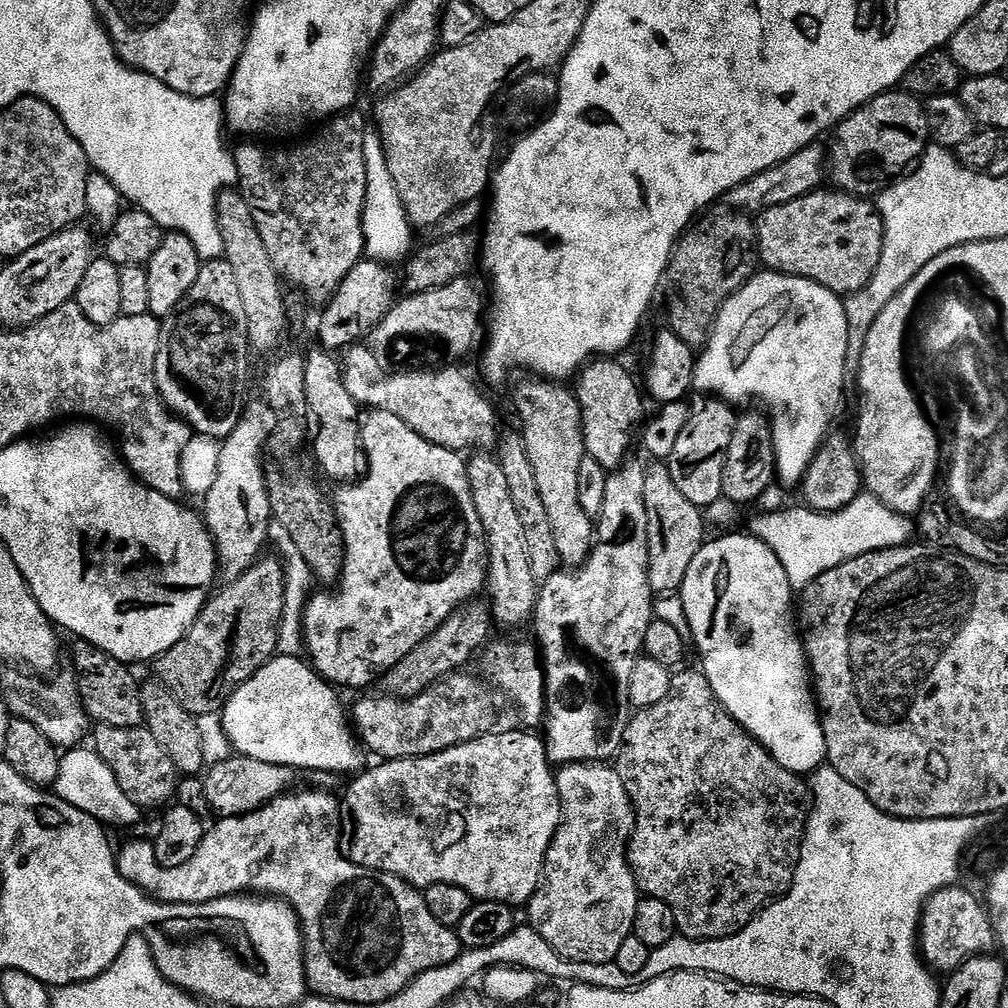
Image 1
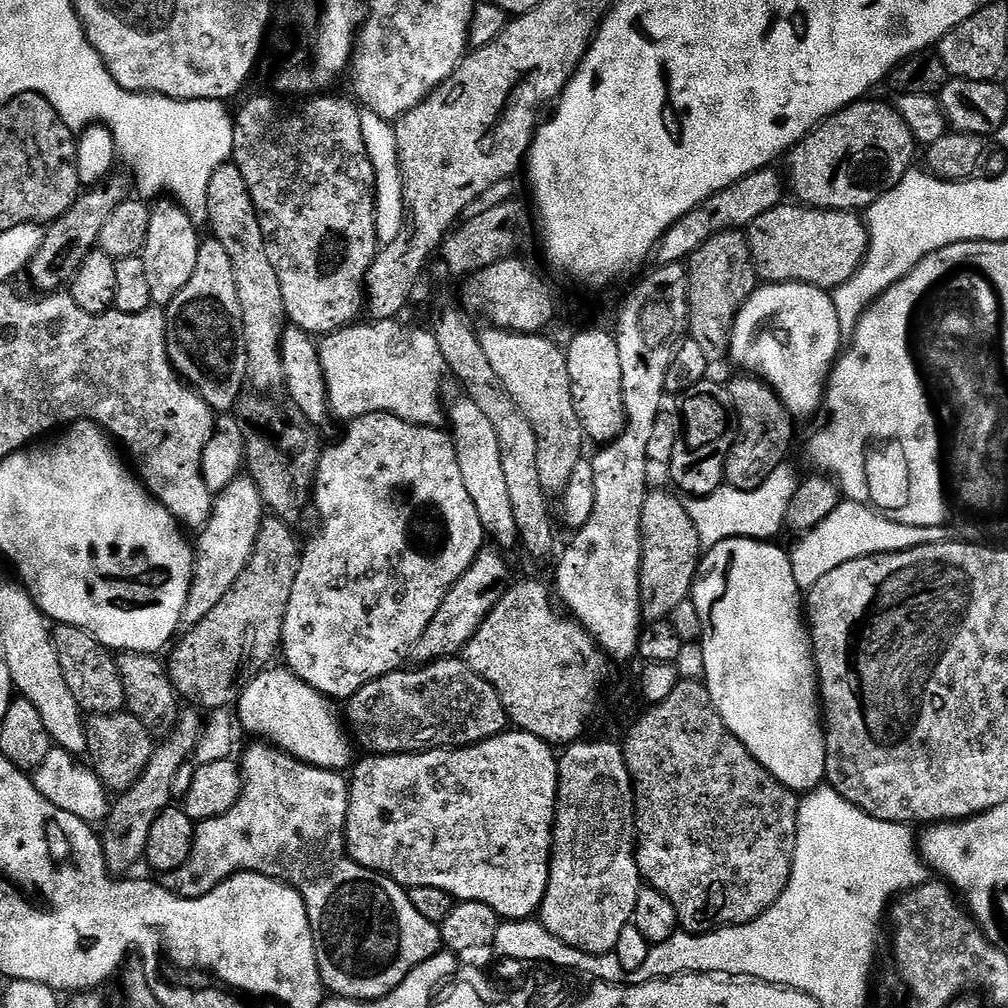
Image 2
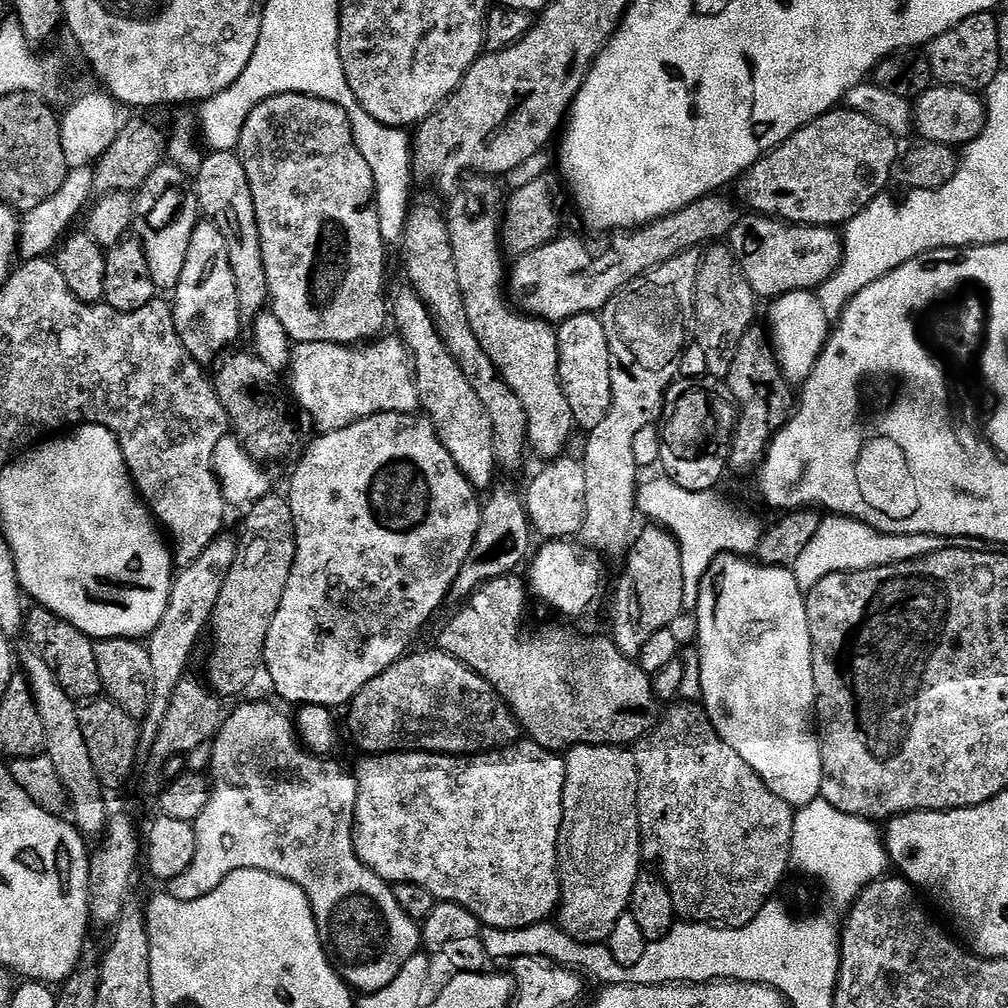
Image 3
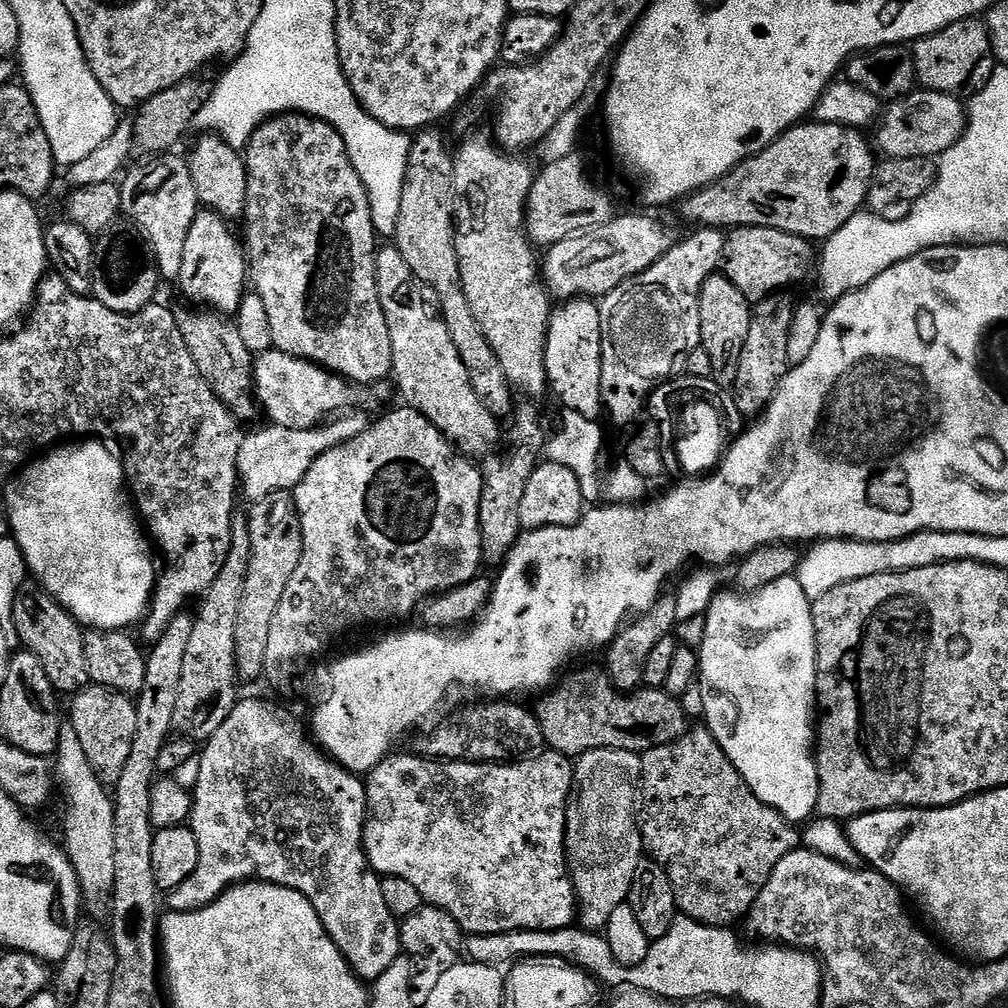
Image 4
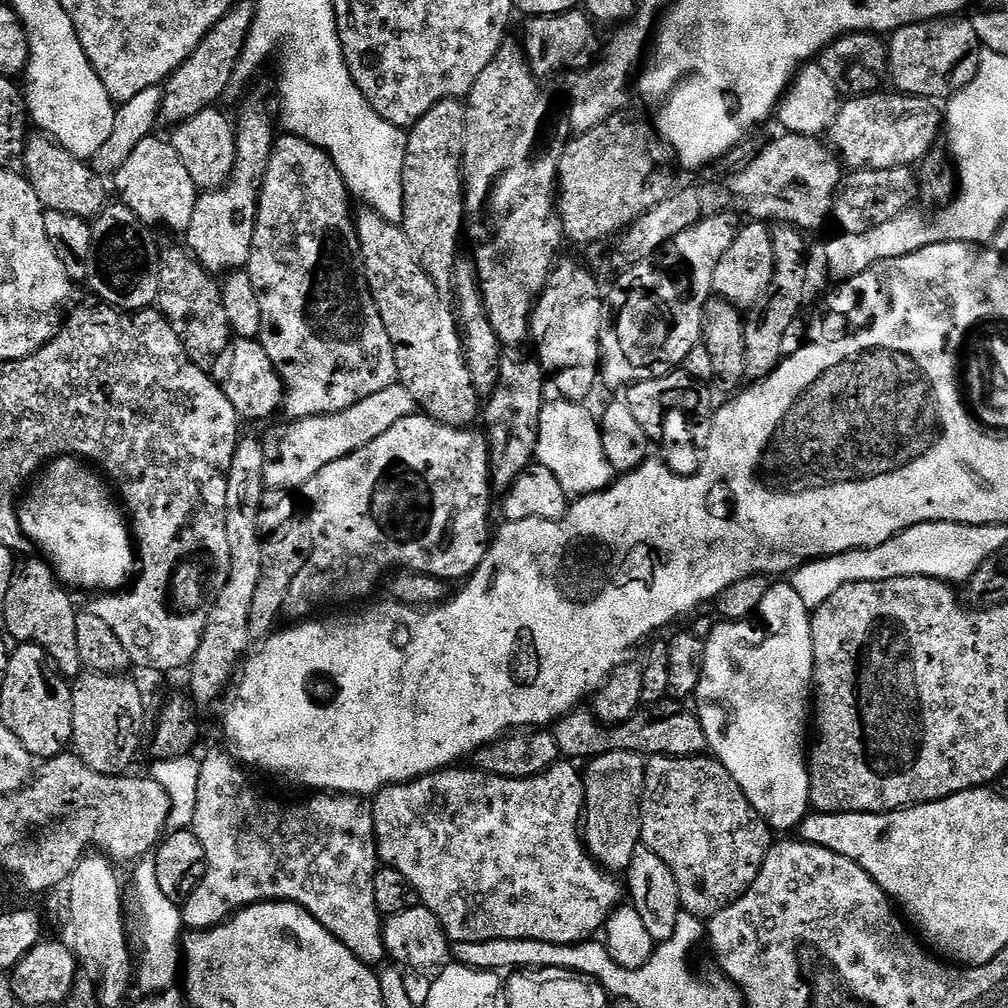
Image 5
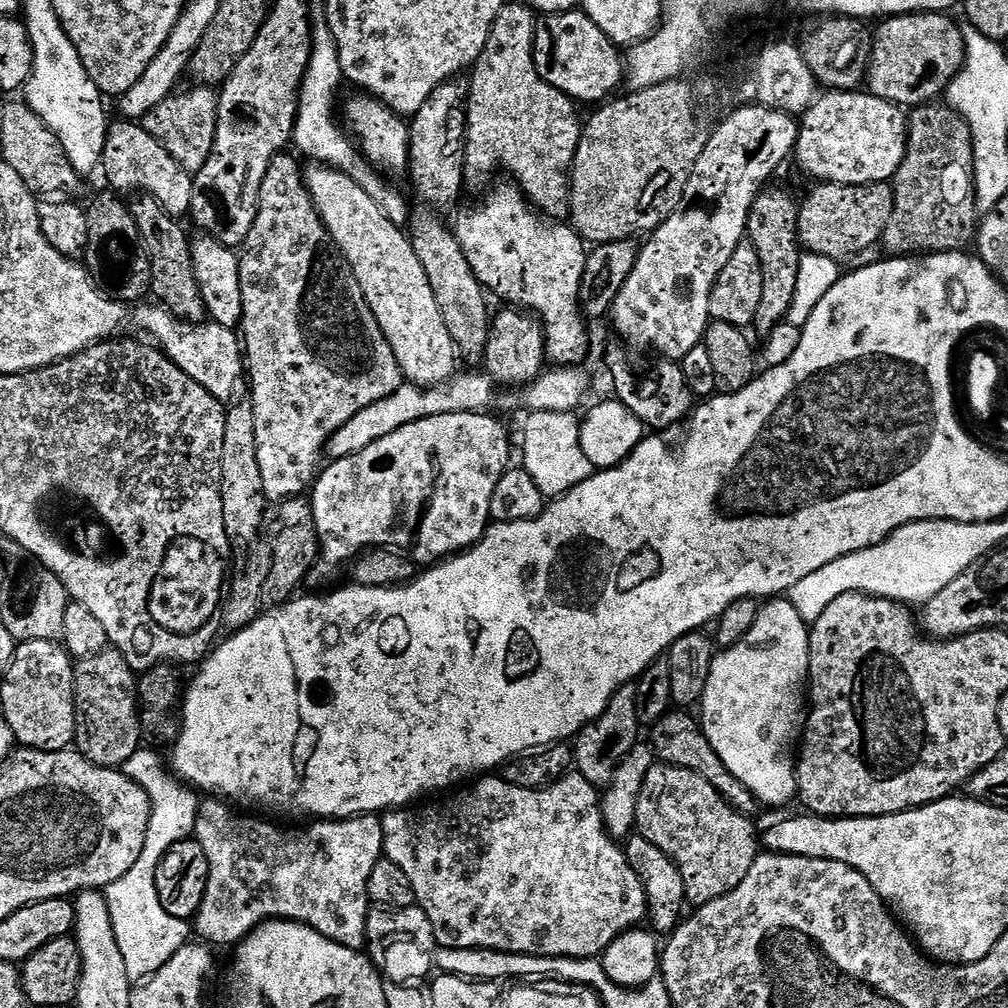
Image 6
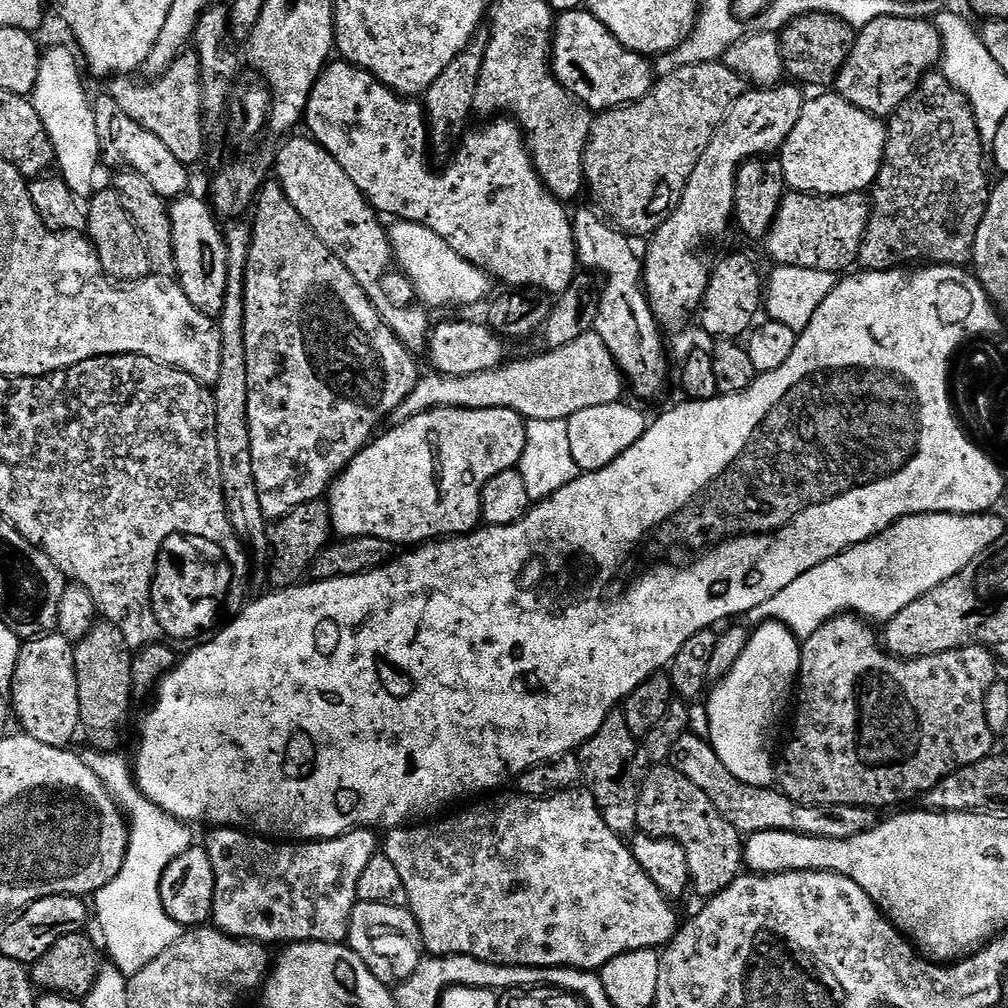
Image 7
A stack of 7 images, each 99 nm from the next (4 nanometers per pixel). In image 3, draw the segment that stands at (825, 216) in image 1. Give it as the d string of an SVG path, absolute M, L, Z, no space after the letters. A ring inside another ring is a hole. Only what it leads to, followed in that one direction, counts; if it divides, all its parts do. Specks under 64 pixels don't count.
M759 214L741 215L732 231L730 247L746 274L746 282L760 298L818 290L839 270L844 257L844 242L835 227L789 224Z

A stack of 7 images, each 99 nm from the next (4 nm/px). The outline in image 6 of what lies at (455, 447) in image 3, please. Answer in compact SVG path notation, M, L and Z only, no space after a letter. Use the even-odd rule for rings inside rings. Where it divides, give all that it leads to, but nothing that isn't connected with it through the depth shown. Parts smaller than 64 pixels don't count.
M309 163L306 183L314 206L324 219L324 229L344 255L354 278L358 278L366 306L370 306L386 342L390 342L390 350L394 350L394 358L398 358L401 377L419 388L448 383L458 372L456 343L450 338L450 330L446 330L446 318L442 318L438 298L430 290L430 278L426 278L426 270L422 270L422 262L414 254L409 233L390 222L382 206L354 178L337 168Z

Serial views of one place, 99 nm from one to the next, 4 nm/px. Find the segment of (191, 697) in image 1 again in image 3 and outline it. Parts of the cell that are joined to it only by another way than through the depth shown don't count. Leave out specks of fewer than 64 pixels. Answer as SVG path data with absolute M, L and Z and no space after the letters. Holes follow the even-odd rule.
M266 495L247 509L248 521L244 524L244 537L239 537L236 561L216 603L216 650L208 660L206 683L221 698L242 695L255 682L256 675L261 675L266 634L270 634L270 622L274 622L274 614L278 614L278 606L282 606L282 594L286 594L286 582L290 582L290 570L296 557L294 514L288 505L287 495L276 495Z

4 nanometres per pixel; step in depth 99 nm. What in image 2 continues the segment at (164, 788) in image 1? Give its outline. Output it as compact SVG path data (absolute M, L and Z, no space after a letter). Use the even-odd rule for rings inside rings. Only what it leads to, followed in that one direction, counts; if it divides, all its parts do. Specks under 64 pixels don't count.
M127 710L110 716L88 716L84 733L88 743L86 756L90 761L90 767L104 783L105 788L116 794L130 791L146 770L152 757L154 747L152 733L148 732L146 726L142 726L142 722L138 722L138 718L134 718Z

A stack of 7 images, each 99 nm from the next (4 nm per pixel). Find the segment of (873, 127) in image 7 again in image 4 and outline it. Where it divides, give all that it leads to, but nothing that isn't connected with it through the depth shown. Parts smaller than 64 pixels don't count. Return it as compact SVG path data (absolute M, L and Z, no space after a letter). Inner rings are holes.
M917 90L905 96L903 100L891 101L883 109L878 120L879 124L880 129L876 132L876 140L874 136L874 144L881 153L884 151L883 155L887 159L918 158L919 156L939 158L943 152L950 150L950 146L954 146L962 138L962 134L968 128L968 114L965 101L960 96L951 96L945 92Z

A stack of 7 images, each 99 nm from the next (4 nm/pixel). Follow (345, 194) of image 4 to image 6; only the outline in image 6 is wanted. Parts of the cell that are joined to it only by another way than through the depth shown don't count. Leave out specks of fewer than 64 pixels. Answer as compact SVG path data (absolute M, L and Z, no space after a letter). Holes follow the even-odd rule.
M288 155L275 156L270 162L270 170L262 178L258 218L238 252L244 307L242 347L250 384L252 380L250 403L258 438L258 470L262 470L262 490L268 502L303 497L322 471L320 459L325 459L328 439L366 406L390 398L402 383L398 358L366 306L358 278L324 229L324 219L308 193L302 164L300 168Z

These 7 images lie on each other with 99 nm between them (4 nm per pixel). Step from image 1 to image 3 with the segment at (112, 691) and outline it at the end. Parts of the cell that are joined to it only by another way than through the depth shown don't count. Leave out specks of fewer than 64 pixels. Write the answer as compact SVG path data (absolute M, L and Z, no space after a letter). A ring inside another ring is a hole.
M39 606L27 609L24 632L32 639L32 644L36 647L33 649L42 654L50 670L54 670L54 678L58 678L62 690L66 690L70 699L87 702L101 695L102 685L96 661L96 644L92 637L75 628L70 622L66 622L58 614Z

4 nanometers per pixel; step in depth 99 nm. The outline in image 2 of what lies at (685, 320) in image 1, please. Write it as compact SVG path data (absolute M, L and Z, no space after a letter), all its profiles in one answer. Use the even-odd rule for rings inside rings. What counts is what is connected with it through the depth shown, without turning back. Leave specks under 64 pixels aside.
M743 231L719 232L710 242L693 252L686 261L688 270L687 335L706 353L709 365L727 361L732 341L732 327L740 307L758 287L756 267L750 254L748 237Z

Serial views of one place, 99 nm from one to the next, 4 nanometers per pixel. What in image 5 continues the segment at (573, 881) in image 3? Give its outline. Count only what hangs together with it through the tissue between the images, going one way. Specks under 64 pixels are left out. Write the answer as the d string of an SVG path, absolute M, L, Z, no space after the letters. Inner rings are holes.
M607 752L593 756L583 769L584 815L582 817L582 839L588 855L601 868L612 874L620 874L628 869L636 849L641 847L640 838L640 798L644 794L645 757L636 752Z

